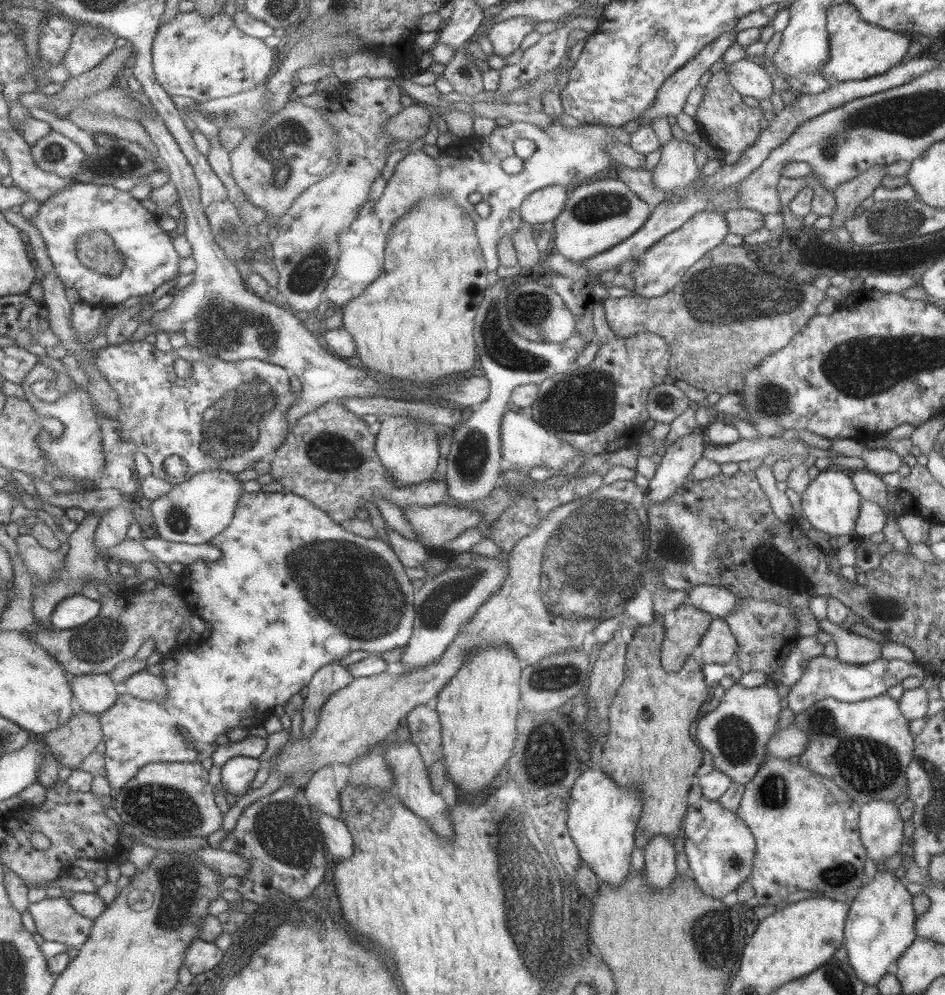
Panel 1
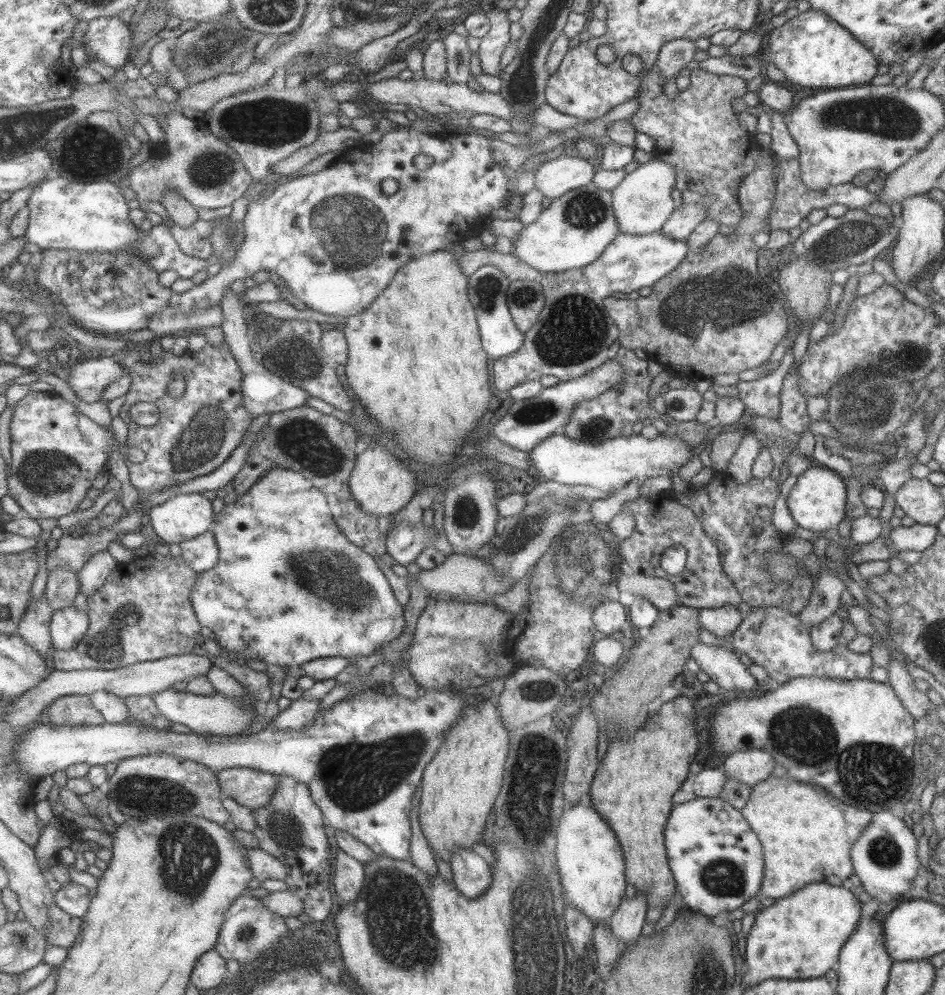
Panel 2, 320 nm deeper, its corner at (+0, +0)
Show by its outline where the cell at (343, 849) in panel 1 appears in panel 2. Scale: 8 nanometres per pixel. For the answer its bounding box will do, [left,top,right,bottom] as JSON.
[336,850,366,905]

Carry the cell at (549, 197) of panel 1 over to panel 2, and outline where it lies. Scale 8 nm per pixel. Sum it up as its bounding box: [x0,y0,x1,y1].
[534,154,597,199]

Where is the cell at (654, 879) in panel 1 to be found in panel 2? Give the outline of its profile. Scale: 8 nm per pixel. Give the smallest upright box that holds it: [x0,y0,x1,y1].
[608,892,647,945]

